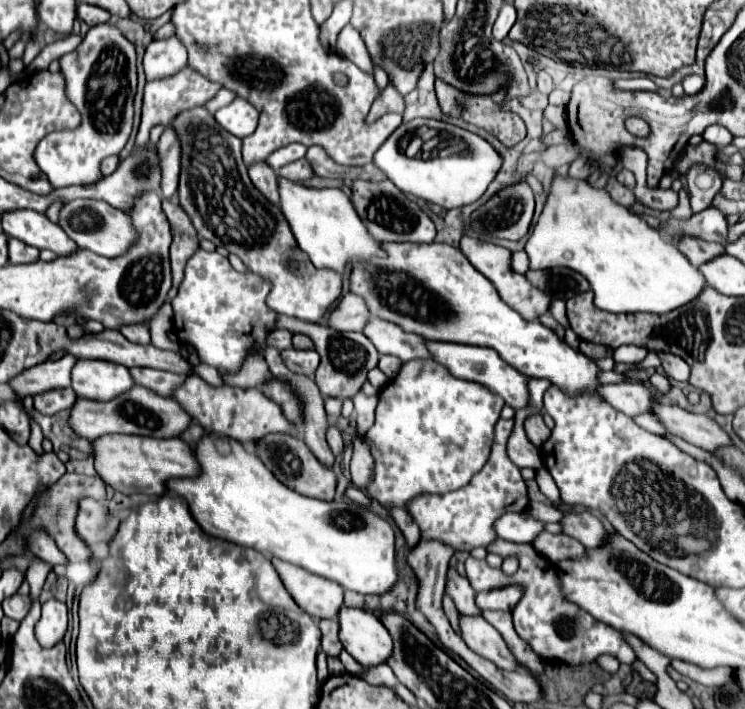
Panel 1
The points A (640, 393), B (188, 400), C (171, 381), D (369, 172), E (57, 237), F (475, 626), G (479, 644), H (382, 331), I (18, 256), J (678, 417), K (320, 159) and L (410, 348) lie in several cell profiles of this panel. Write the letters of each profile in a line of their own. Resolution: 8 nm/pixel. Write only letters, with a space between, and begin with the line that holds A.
A
B
C
D K
E
F G
H L
I
J

